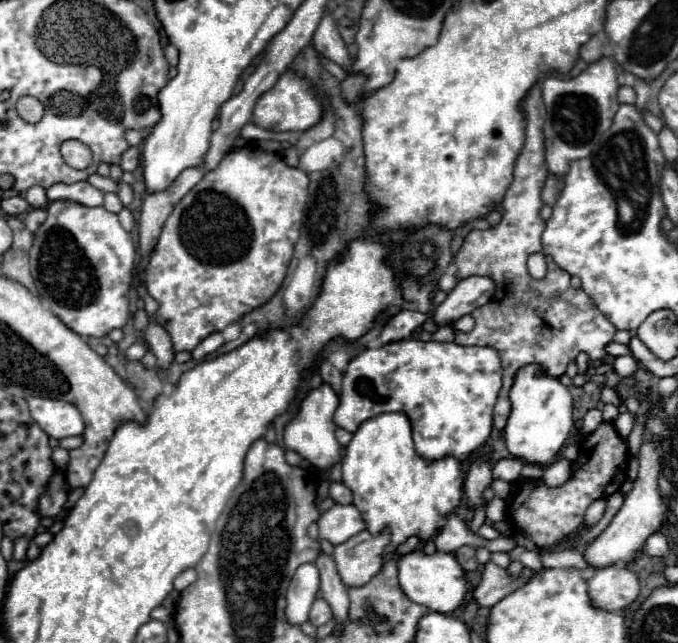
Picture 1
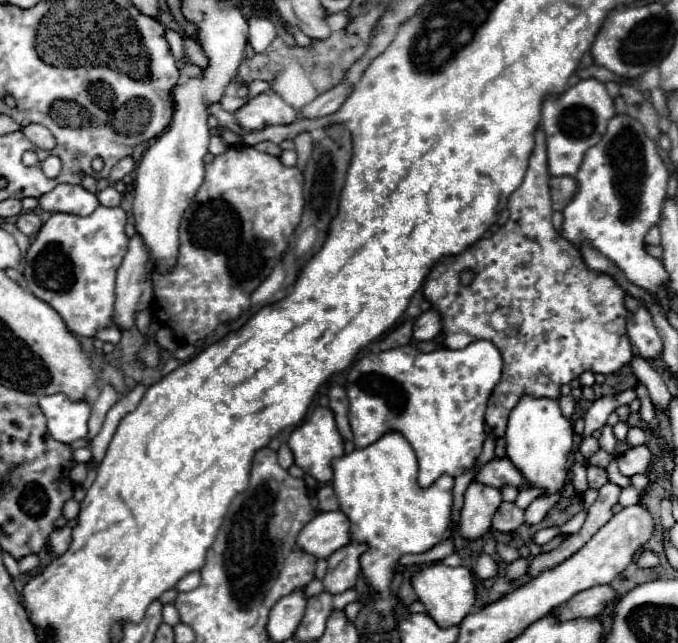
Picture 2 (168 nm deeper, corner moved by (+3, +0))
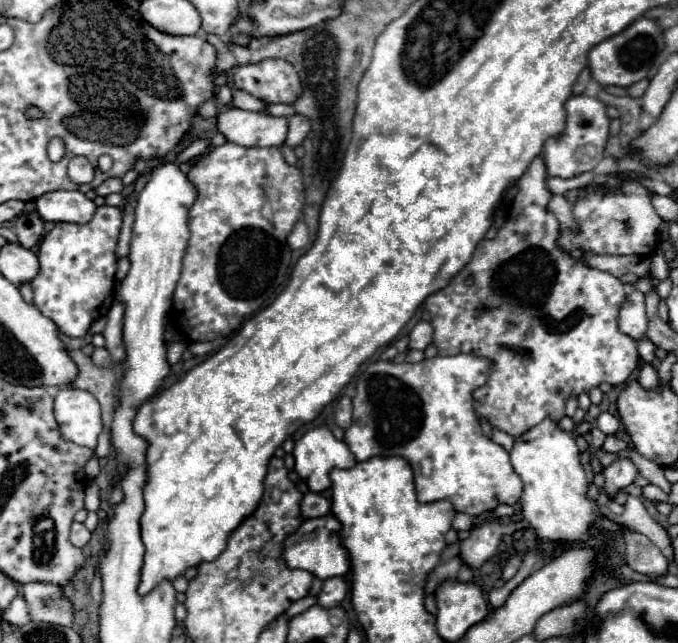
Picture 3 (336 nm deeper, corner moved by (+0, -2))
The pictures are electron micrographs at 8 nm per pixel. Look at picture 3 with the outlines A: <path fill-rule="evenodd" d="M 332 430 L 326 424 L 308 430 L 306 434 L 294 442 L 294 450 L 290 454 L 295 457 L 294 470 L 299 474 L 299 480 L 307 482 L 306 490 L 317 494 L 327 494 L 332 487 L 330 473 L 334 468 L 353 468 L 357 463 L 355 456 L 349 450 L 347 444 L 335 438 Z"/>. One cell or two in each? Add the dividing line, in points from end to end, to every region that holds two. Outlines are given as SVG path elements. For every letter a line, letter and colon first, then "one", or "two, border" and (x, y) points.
A: one

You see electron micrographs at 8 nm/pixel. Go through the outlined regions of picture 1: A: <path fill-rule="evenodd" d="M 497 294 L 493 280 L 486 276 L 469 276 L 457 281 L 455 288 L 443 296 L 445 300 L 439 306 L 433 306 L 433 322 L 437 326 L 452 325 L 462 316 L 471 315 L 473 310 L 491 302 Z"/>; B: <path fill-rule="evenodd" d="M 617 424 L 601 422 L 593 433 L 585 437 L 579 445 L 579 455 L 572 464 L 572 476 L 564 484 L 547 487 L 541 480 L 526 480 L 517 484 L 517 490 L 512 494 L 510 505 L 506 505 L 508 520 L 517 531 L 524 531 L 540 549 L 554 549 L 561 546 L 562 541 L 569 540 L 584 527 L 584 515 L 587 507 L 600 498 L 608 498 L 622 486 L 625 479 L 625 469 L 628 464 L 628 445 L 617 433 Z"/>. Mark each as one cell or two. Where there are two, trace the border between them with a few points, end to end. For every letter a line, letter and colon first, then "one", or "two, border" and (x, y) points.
A: one
B: one

